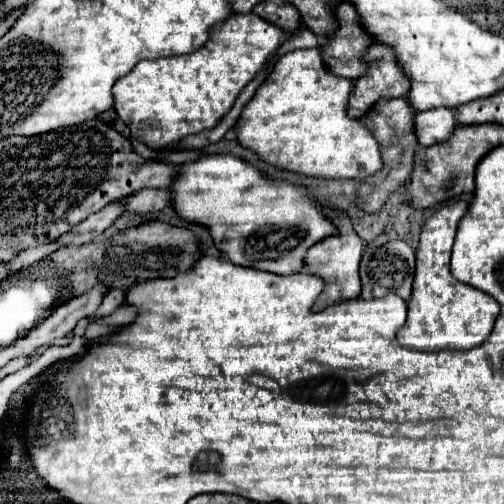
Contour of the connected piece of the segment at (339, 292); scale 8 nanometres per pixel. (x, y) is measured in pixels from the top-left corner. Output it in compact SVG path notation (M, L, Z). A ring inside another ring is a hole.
M328 210L328 216L336 224L340 234L330 236L330 238L322 240L320 244L314 244L308 250L308 256L306 256L306 264L308 264L310 272L326 280L326 288L320 296L322 298L322 308L334 306L334 304L340 304L340 302L346 302L346 300L354 300L354 298L360 296L360 288L362 288L358 268L360 268L360 258L362 258L362 252L364 252L364 240L356 234L348 216L334 214L334 210Z

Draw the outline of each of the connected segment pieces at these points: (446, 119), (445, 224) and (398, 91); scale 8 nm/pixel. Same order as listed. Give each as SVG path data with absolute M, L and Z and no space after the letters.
M430 110L430 112L418 112L418 136L422 136L422 146L434 146L440 142L446 142L458 122L454 116L454 110Z
M458 200L432 214L420 234L420 246L416 250L416 278L412 298L408 302L408 320L398 330L398 342L406 348L420 352L464 352L480 346L492 332L494 320L500 314L500 306L490 294L458 282L450 274L450 252L458 222L466 214L468 204Z
M370 46L370 70L354 84L348 114L362 118L380 98L398 98L410 92L410 78L404 74L392 46Z

